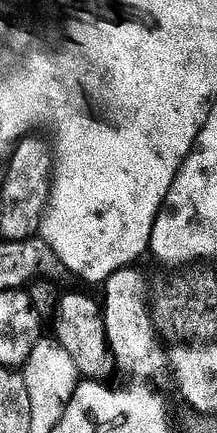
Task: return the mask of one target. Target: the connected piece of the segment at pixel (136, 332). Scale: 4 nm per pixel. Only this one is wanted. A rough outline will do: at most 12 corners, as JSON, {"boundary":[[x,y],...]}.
{"boundary":[[128,266],[103,284],[111,358],[136,379],[166,371],[150,283]]}

